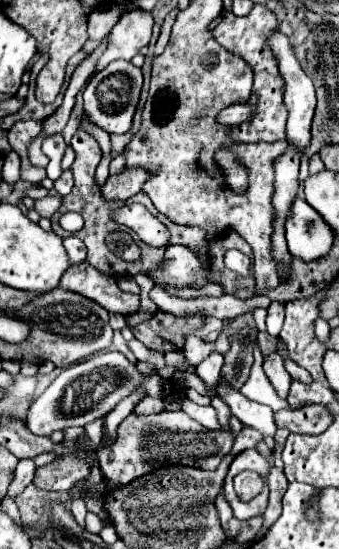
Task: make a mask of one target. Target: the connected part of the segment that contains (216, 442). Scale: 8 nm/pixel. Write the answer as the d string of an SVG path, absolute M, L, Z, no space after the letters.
M162 411L150 417L128 415L118 425L116 441L110 447L98 451L98 463L110 485L126 485L164 463L194 465L212 471L220 465L222 457L232 449L232 443L232 435L226 435L226 431L210 431L192 417L188 417L184 411Z

